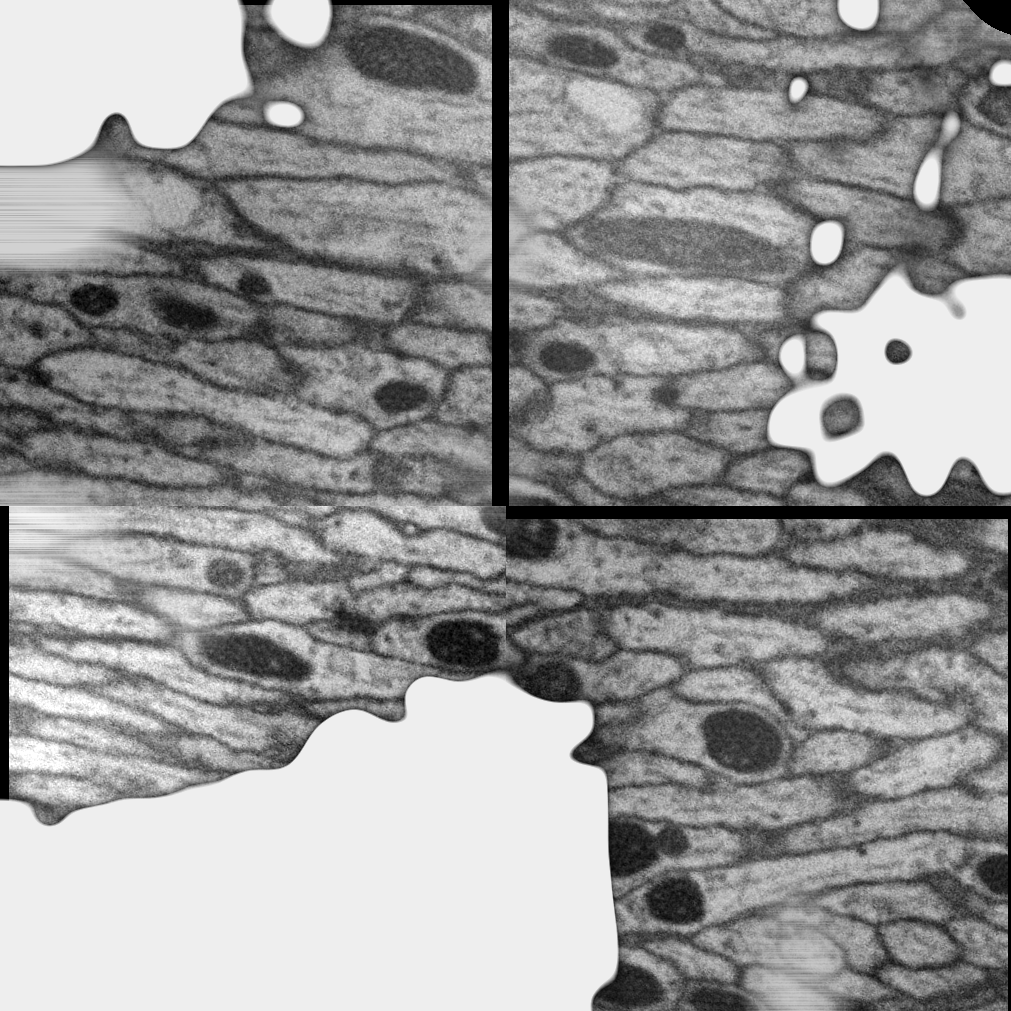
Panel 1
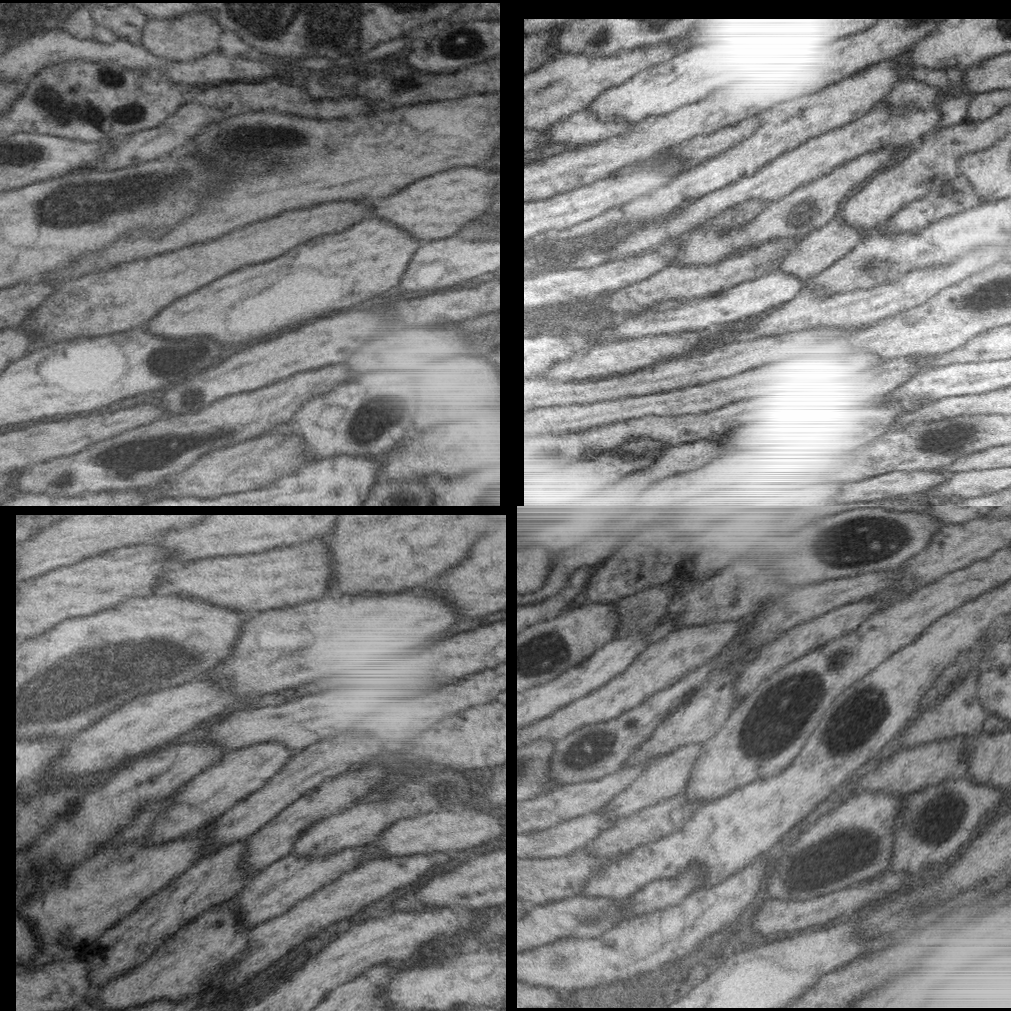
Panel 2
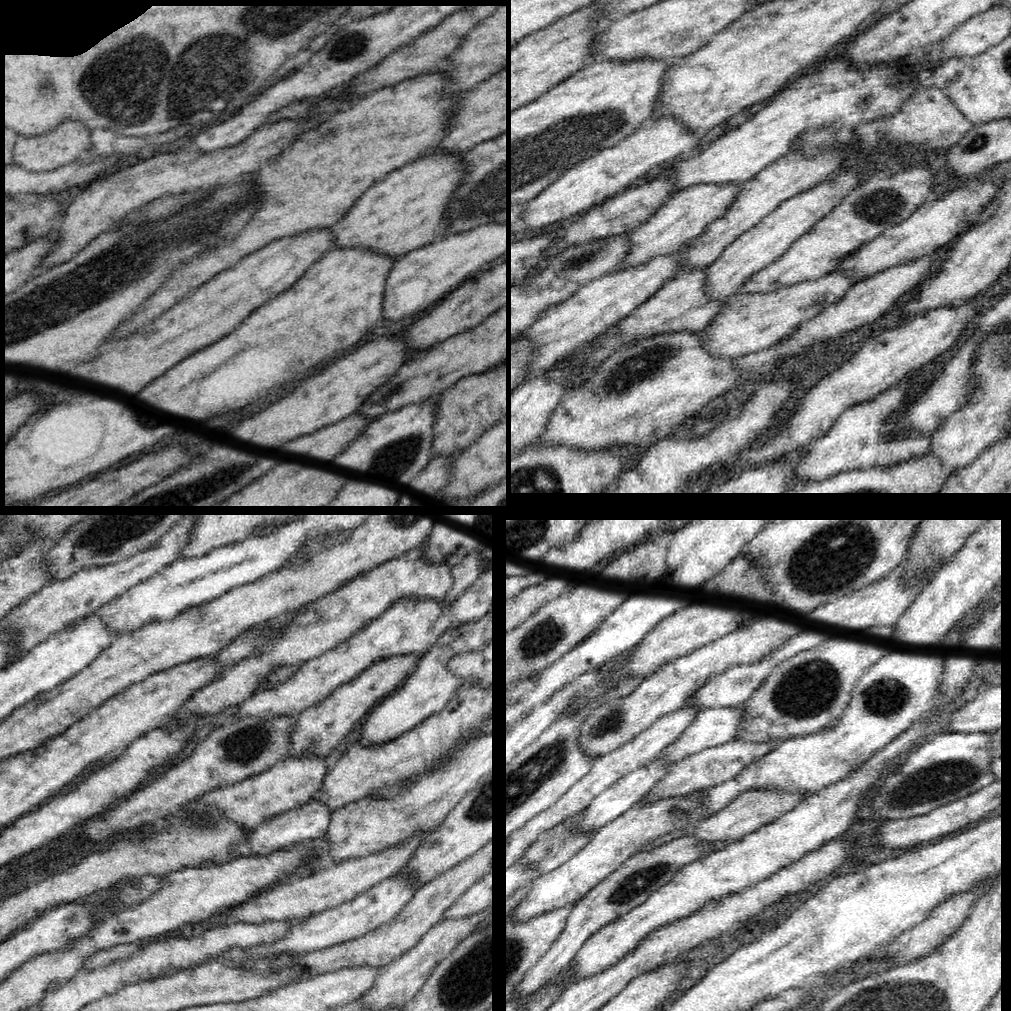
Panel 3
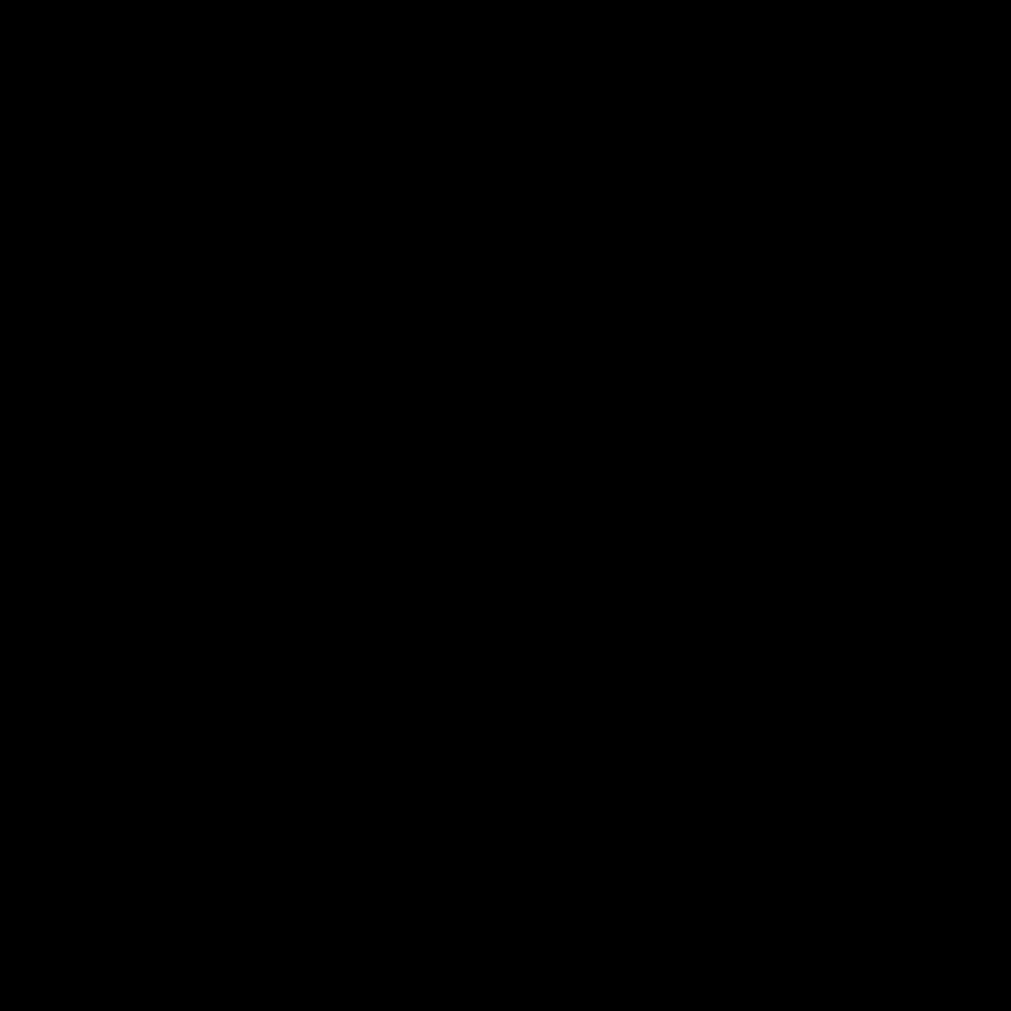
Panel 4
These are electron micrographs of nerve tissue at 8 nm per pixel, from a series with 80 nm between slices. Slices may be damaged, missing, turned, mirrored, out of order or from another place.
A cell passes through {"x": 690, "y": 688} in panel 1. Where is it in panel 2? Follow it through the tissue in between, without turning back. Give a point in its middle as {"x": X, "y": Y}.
{"x": 357, "y": 1000}

